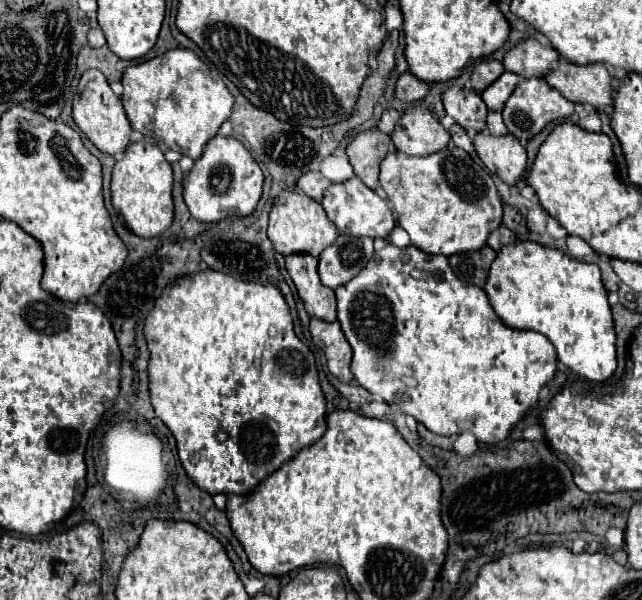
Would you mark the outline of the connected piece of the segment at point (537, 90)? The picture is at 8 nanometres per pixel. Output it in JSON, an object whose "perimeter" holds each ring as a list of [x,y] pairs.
{"perimeter":[[[529,77],[529,79],[523,79],[521,83],[517,83],[515,91],[503,105],[503,121],[509,129],[509,133],[515,135],[523,145],[533,135],[537,135],[547,123],[567,119],[571,115],[573,115],[573,103],[567,101],[557,89],[551,89],[543,79],[535,79],[535,77]]]}

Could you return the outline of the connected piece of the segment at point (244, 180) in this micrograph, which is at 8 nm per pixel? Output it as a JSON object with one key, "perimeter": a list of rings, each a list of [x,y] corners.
{"perimeter":[[[217,135],[207,141],[203,155],[183,179],[183,199],[191,215],[199,221],[221,221],[227,217],[249,215],[263,191],[263,171],[249,155],[245,145],[235,137]]]}

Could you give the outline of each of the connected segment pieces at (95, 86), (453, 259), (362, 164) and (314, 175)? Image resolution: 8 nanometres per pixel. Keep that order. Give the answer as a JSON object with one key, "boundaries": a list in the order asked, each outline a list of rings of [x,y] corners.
{"boundaries":[[[[89,69],[81,75],[77,91],[81,91],[81,93],[79,93],[79,97],[73,99],[73,121],[75,121],[75,125],[87,135],[87,139],[101,153],[107,153],[107,155],[113,155],[113,157],[121,155],[123,149],[127,149],[127,145],[129,145],[129,133],[131,133],[131,125],[125,117],[125,109],[121,105],[121,99],[113,93],[107,79],[97,69]]],[[[483,247],[479,251],[467,251],[467,253],[455,253],[449,257],[449,265],[453,273],[463,283],[473,283],[483,287],[487,269],[491,267],[491,261],[495,259],[495,251],[491,247]]],[[[379,129],[357,133],[357,137],[347,145],[349,163],[353,165],[355,175],[371,189],[377,189],[379,185],[379,161],[389,151],[395,151],[395,145],[391,137]]],[[[319,171],[305,173],[297,179],[297,189],[301,189],[305,195],[313,197],[315,201],[323,199],[323,189],[327,189],[327,185],[331,185],[331,181],[325,179]]]]}

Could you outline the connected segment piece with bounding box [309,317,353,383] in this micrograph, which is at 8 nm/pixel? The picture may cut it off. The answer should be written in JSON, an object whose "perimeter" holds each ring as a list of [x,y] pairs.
{"perimeter":[[[311,317],[309,323],[309,331],[311,331],[311,339],[315,345],[319,345],[327,357],[327,367],[329,371],[349,383],[353,379],[353,373],[349,369],[351,363],[351,347],[347,343],[347,339],[343,337],[343,331],[339,327],[339,321],[321,321]]]}

